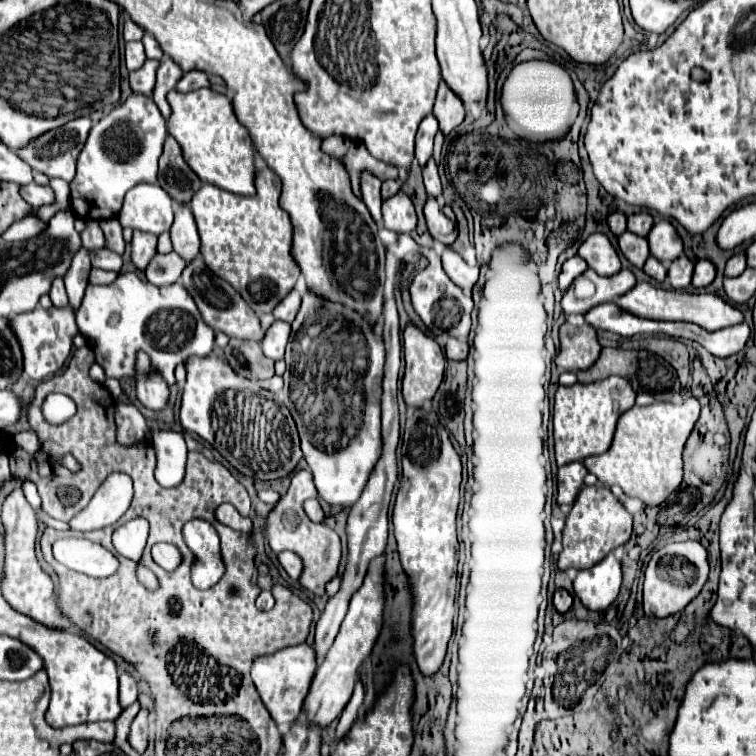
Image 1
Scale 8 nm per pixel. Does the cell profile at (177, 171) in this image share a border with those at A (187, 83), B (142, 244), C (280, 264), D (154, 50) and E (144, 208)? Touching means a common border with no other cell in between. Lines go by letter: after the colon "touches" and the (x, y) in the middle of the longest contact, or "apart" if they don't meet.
A: apart
B: apart
C: touches (194, 194)
D: apart
E: touches (166, 192)

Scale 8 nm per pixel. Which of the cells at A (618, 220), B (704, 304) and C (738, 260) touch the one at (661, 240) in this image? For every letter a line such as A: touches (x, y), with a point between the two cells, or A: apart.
A: apart
B: apart
C: apart

